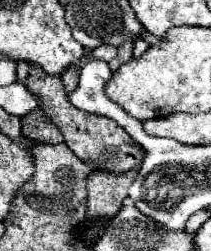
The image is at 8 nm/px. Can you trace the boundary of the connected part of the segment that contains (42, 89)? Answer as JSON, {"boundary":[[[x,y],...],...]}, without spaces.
{"boundary":[[[21,61],[17,65],[17,81],[21,81],[31,93],[35,93],[41,99],[41,109],[45,111],[47,117],[51,117],[51,121],[55,125],[59,125],[59,129],[61,129],[61,133],[65,137],[65,145],[77,157],[81,157],[83,161],[93,163],[97,171],[127,173],[127,171],[131,171],[131,169],[141,165],[141,159],[143,159],[145,153],[143,153],[143,149],[133,145],[133,139],[125,133],[125,129],[121,129],[121,125],[117,125],[109,117],[91,115],[87,111],[81,111],[81,109],[73,107],[69,103],[67,95],[65,95],[67,91],[63,87],[63,81],[59,79],[59,75],[47,75],[37,65]]]}

